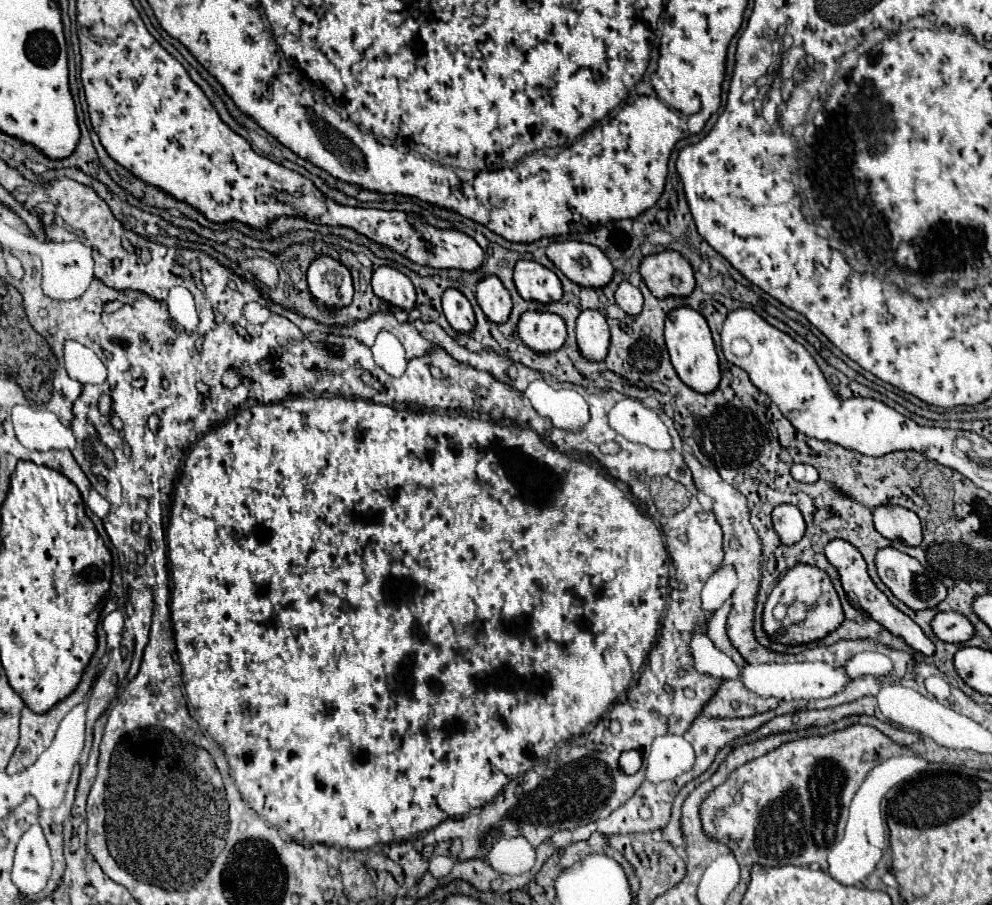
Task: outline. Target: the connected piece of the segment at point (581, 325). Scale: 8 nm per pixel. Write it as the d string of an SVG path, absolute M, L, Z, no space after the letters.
M585 310L577 318L577 344L585 360L601 362L609 352L609 326L601 312Z

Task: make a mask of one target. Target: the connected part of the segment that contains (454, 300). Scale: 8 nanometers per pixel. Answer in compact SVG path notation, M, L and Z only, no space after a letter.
M449 288L443 294L443 312L455 332L469 334L473 330L473 324L475 324L473 308L471 308L469 300L459 290Z

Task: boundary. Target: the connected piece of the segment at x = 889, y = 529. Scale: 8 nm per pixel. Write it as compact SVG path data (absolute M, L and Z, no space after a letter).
M885 504L873 508L873 524L887 540L899 540L907 546L921 544L921 520L915 512L903 506Z

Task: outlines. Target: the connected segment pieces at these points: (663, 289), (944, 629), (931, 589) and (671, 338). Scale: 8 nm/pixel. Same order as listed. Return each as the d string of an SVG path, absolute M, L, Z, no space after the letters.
M673 250L647 256L639 266L639 274L657 298L689 296L695 288L695 276L689 262Z
M937 612L931 620L931 628L939 640L953 644L967 642L973 636L971 622L959 612Z
M881 548L875 556L875 566L881 582L893 592L897 600L907 604L911 610L925 610L925 608L935 608L945 596L947 590L941 582L941 578L929 570L925 570L915 558L895 550L895 548Z
M677 308L677 310L669 312L669 316L665 320L665 344L667 344L669 356L671 356L671 364L683 384L687 384L689 388L693 388L695 392L701 392L701 394L715 392L715 388L721 380L719 360L717 360L717 352L715 352L715 344L713 344L709 326L699 312L691 310L691 308Z

